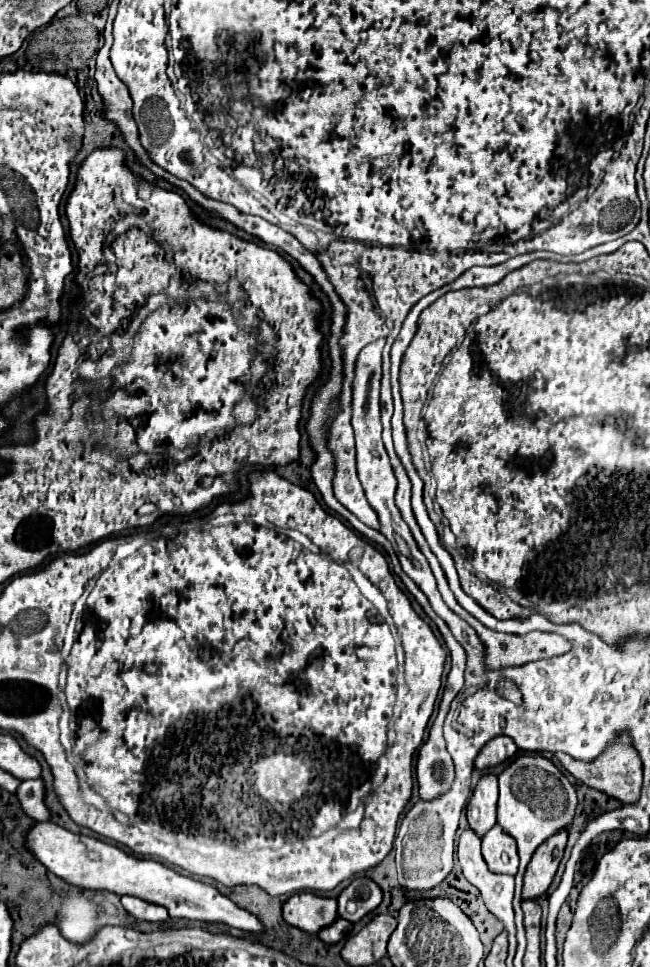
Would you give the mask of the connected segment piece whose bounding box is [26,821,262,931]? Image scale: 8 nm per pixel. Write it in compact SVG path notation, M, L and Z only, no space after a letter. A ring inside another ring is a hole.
M52 821L34 823L34 827L26 835L26 849L48 867L54 875L64 879L66 883L92 891L110 891L116 895L130 895L144 899L154 905L162 905L168 909L170 917L198 919L198 921L218 921L242 931L262 931L262 923L248 911L236 907L228 897L220 895L214 887L204 885L196 879L178 875L166 865L152 859L138 859L120 851L114 845L102 843L94 837L72 833Z

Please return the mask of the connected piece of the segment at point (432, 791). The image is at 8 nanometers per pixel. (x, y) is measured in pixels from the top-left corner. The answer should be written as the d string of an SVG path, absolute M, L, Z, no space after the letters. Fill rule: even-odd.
M456 695L442 697L438 717L430 729L428 741L420 747L416 779L420 785L420 799L424 799L424 801L434 801L436 797L448 793L454 783L454 763L446 749L446 741L442 737L442 723L446 719L446 713L448 713L454 697Z

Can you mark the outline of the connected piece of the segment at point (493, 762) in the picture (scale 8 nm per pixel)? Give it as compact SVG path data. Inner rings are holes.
M498 735L494 741L484 745L484 749L480 751L480 755L476 759L476 769L484 771L490 767L496 767L496 765L504 763L506 759L510 759L512 755L516 755L516 751L518 751L518 747L516 747L516 743L512 743L512 739L508 739L506 735Z

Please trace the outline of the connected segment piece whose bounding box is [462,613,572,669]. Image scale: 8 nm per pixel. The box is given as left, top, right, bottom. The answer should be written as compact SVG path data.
M470 613L462 617L464 621L468 621L480 635L488 655L486 655L486 663L490 669L502 669L502 667L512 667L512 665L520 665L520 663L530 663L530 661L536 661L536 659L546 659L546 657L556 657L556 655L562 655L566 651L572 649L570 641L564 639L562 635L558 633L546 633L546 631L532 631L532 633L526 633L526 635L510 635L510 633L500 633L500 631L494 631L494 629L488 629L484 627L478 619L474 619Z

